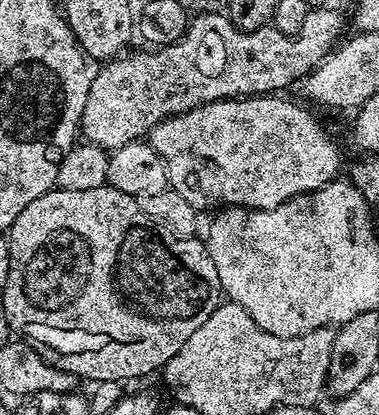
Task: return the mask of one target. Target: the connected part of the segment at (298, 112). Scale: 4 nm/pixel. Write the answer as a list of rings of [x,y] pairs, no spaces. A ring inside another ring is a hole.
[[[285,96],[222,98],[185,114],[176,114],[149,131],[147,141],[165,161],[169,185],[199,212],[245,206],[248,210],[275,208],[300,194],[309,194],[334,181],[341,170],[341,150],[309,110],[288,102]]]

